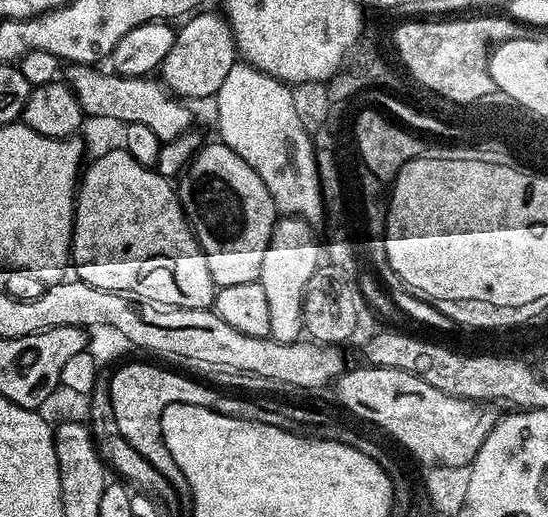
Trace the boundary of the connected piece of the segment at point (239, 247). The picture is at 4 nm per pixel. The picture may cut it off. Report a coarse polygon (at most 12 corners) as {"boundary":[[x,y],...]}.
{"boundary":[[205,143],[178,195],[225,288],[259,280],[278,209],[259,174]]}

